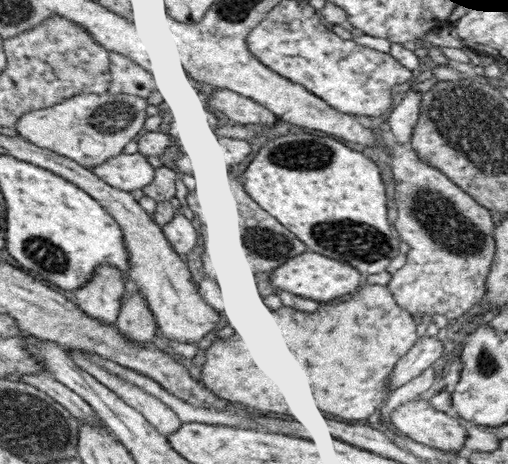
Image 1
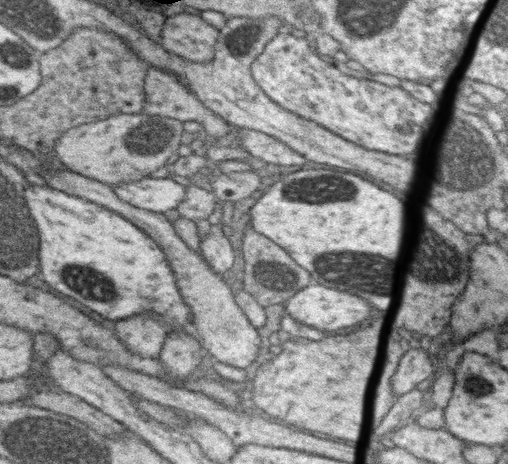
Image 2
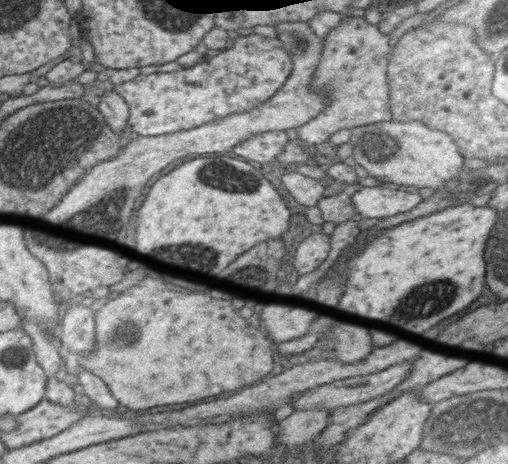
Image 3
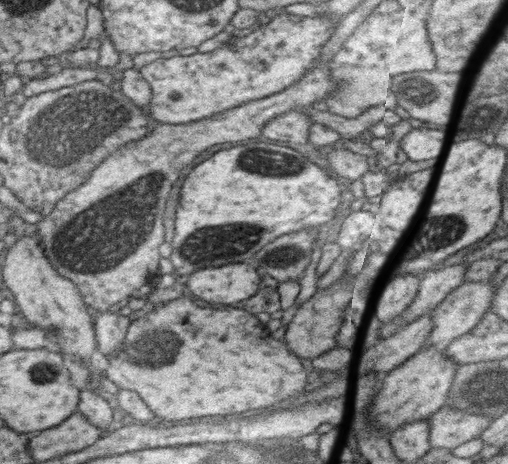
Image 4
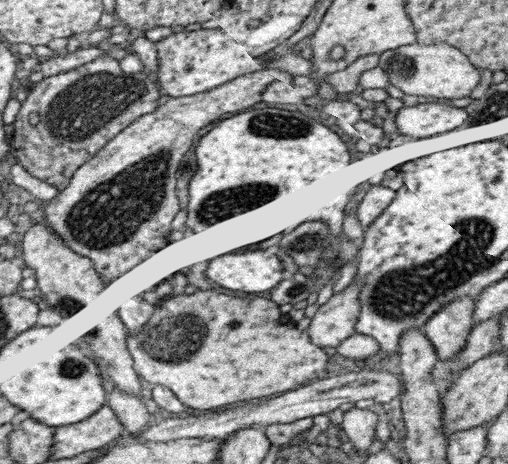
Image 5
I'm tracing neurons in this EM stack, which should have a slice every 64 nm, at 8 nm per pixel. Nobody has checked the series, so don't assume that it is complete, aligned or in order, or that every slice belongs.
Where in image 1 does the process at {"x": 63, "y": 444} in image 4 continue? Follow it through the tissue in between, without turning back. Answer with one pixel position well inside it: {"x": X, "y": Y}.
{"x": 418, "y": 420}

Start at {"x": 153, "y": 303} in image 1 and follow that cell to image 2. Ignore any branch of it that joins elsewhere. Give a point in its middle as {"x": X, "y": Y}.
{"x": 226, "y": 335}

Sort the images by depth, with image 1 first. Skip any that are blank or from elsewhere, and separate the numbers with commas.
1, 2, 3, 4, 5

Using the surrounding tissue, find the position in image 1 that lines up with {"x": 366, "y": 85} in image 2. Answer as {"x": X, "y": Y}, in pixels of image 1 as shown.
{"x": 360, "y": 49}

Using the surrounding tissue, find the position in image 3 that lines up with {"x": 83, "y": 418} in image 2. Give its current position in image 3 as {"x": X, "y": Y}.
{"x": 439, "y": 396}

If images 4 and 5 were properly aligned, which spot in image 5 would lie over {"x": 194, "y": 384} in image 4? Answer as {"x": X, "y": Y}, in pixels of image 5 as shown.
{"x": 221, "y": 373}

